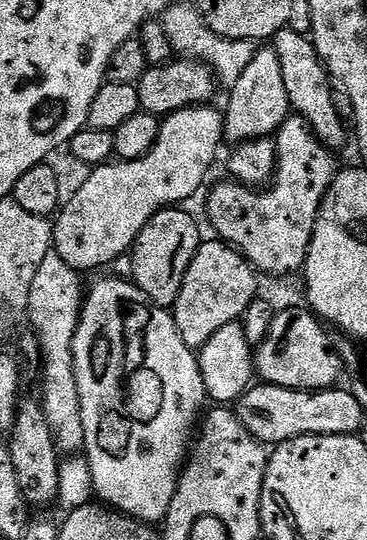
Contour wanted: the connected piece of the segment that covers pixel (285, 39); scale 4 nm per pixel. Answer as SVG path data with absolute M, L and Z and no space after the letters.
M286 27L278 31L271 39L271 47L277 54L277 60L281 63L281 72L284 75L286 93L289 94L292 109L302 117L304 121L314 130L314 134L330 150L337 152L343 147L348 136L344 128L345 122L337 114L335 106L335 94L329 74L322 61L316 54L312 41L293 30Z

